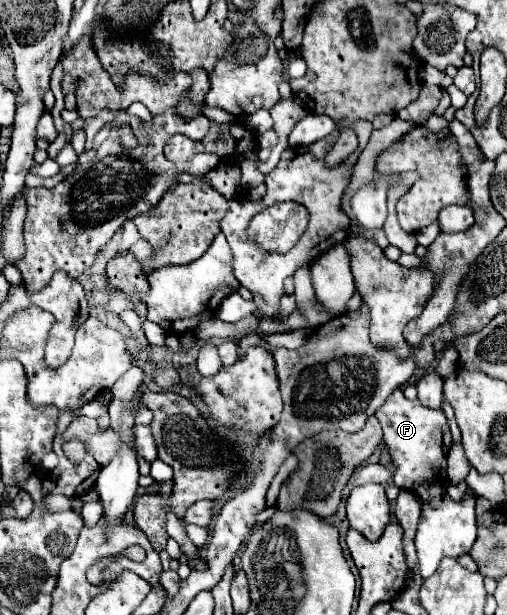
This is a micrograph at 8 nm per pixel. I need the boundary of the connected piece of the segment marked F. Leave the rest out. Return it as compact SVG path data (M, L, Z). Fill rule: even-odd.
M396 388L386 402L378 408L376 418L384 430L384 444L396 466L394 484L402 490L414 490L422 502L422 518L416 532L416 550L422 578L432 576L444 558L458 558L468 554L476 542L476 498L474 494L454 502L440 482L446 454L452 446L452 436L444 412L422 406L418 400L408 400L400 388Z

